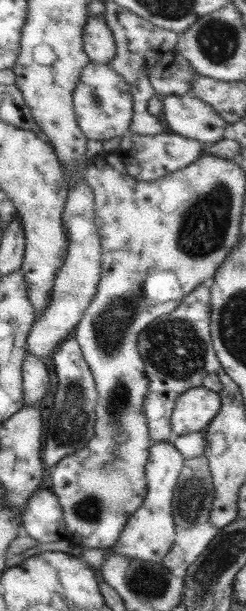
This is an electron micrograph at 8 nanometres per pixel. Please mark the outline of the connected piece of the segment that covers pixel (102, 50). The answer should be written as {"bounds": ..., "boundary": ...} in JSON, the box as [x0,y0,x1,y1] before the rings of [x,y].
{"bounds":[83,17,116,64],"boundary":[[[90,17],[83,28],[83,49],[90,63],[109,64],[114,58],[116,43],[102,17]]]}

